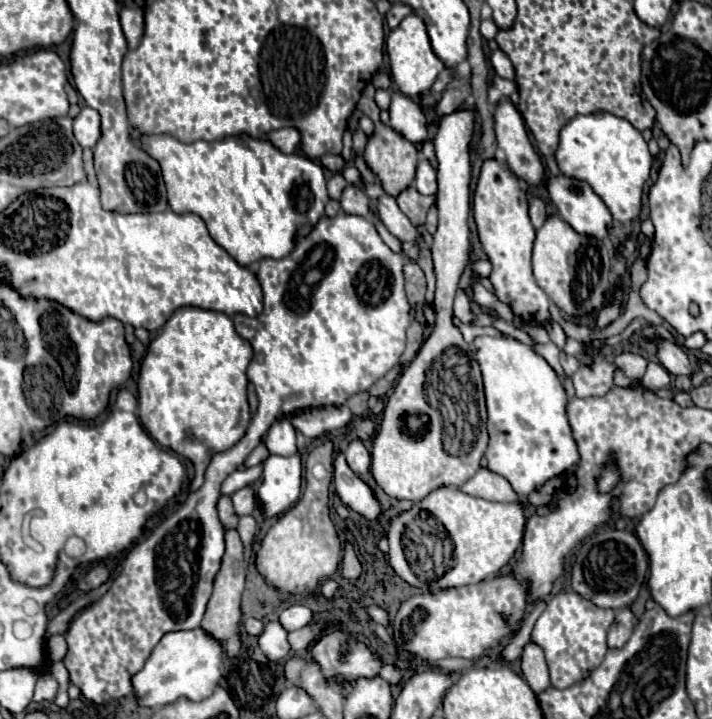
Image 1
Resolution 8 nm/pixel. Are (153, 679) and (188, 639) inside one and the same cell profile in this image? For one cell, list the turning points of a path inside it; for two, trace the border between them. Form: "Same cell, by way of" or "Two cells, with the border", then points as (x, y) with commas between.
Same cell, by way of (160, 672)

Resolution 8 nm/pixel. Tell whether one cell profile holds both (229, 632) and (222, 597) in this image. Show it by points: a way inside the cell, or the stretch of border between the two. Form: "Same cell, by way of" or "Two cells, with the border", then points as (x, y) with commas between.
Same cell, by way of (225, 615)

